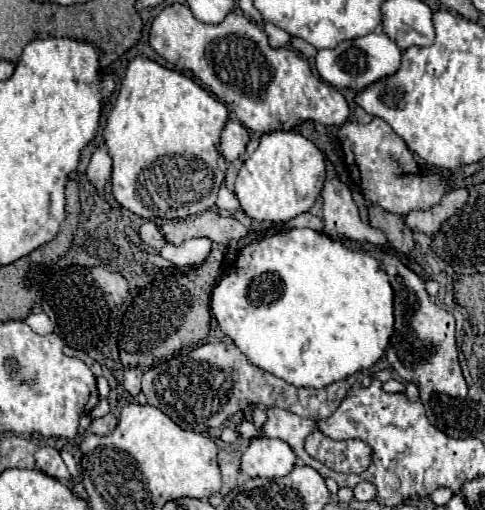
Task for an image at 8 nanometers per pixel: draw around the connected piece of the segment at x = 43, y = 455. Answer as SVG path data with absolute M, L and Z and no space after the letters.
M42 447L34 453L34 459L36 459L36 471L50 475L50 477L56 477L56 479L68 479L70 473L68 473L68 469L56 449Z

